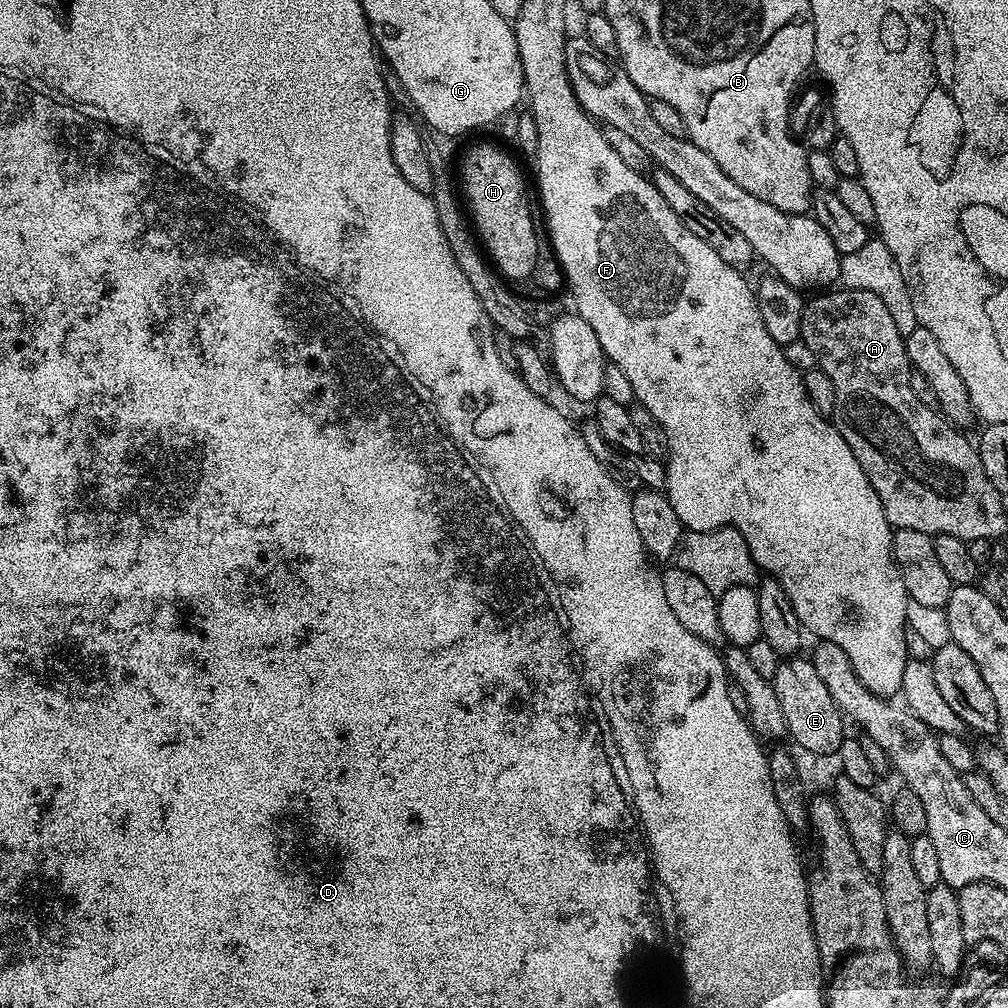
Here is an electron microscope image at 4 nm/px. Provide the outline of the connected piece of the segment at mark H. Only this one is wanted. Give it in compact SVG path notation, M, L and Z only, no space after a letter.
M476 144L465 152L463 149L462 158L463 154L464 161L461 159L458 164L458 184L466 201L475 235L487 259L495 265L501 277L509 281L527 281L538 258L538 224L537 221L532 221L528 188L524 185L524 176L520 173L519 166L496 144Z

